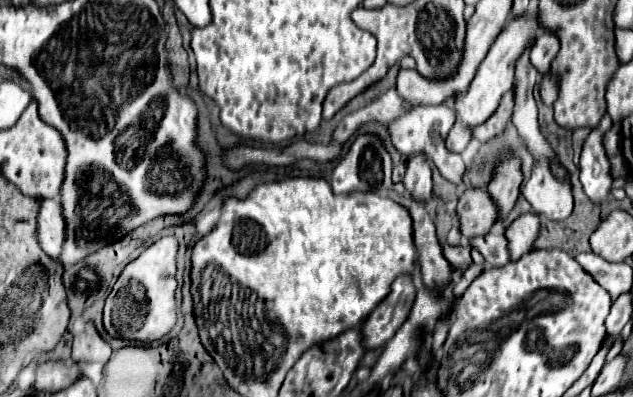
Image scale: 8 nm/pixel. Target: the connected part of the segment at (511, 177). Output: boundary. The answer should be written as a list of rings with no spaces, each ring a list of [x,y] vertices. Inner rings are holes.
[[[505,158],[497,170],[495,170],[495,176],[487,188],[493,204],[497,206],[497,214],[499,214],[499,220],[503,220],[511,208],[515,206],[517,202],[517,196],[519,196],[519,188],[521,188],[521,182],[523,182],[523,174],[521,174],[521,164],[517,158]]]

